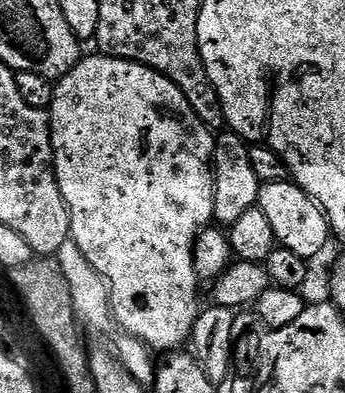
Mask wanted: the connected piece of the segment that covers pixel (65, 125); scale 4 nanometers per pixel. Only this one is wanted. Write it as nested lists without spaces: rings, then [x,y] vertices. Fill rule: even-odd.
[[[96,54],[86,55],[70,70],[67,75],[56,81],[53,90],[53,107],[51,123],[53,126],[53,165],[59,182],[59,190],[63,194],[63,202],[67,202],[69,215],[69,234],[72,242],[79,246],[83,257],[94,267],[109,288],[110,306],[116,327],[122,333],[139,339],[150,350],[157,348],[177,348],[190,343],[193,327],[203,307],[201,296],[197,293],[199,281],[195,274],[195,242],[197,236],[205,228],[214,223],[213,207],[215,206],[215,190],[213,189],[213,141],[214,133],[195,114],[189,105],[189,99],[156,68],[148,68],[145,64],[134,64],[131,60],[116,60],[114,56]]]

